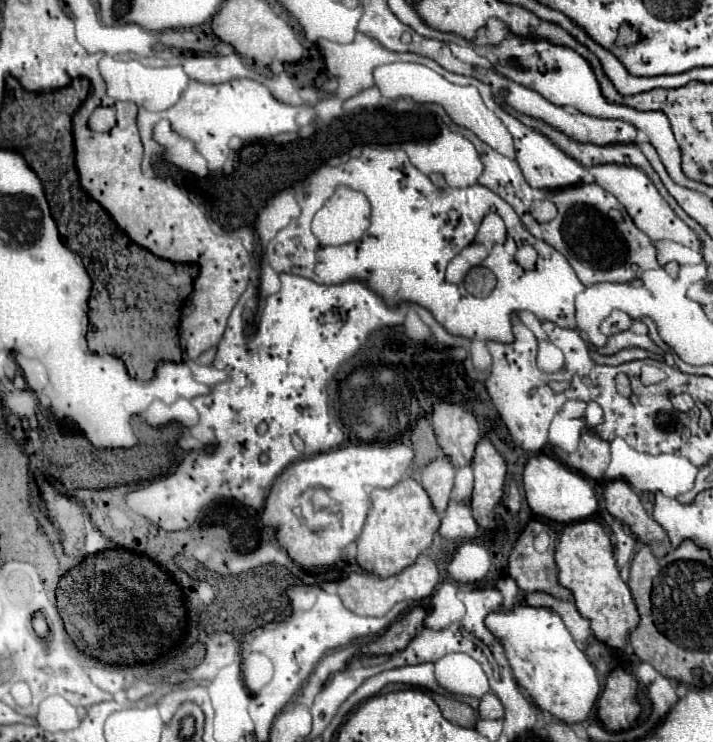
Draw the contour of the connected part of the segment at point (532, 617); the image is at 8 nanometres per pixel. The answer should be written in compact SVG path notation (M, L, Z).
M521 604L509 612L493 612L485 618L487 628L503 644L515 680L533 698L537 708L555 718L575 724L585 722L599 696L597 672L583 650L577 648L563 620L547 608L531 608Z

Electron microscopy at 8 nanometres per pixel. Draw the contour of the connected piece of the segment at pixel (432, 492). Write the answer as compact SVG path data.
M441 456L421 470L421 484L427 490L433 508L441 516L449 504L449 494L455 480L455 468L447 456Z

